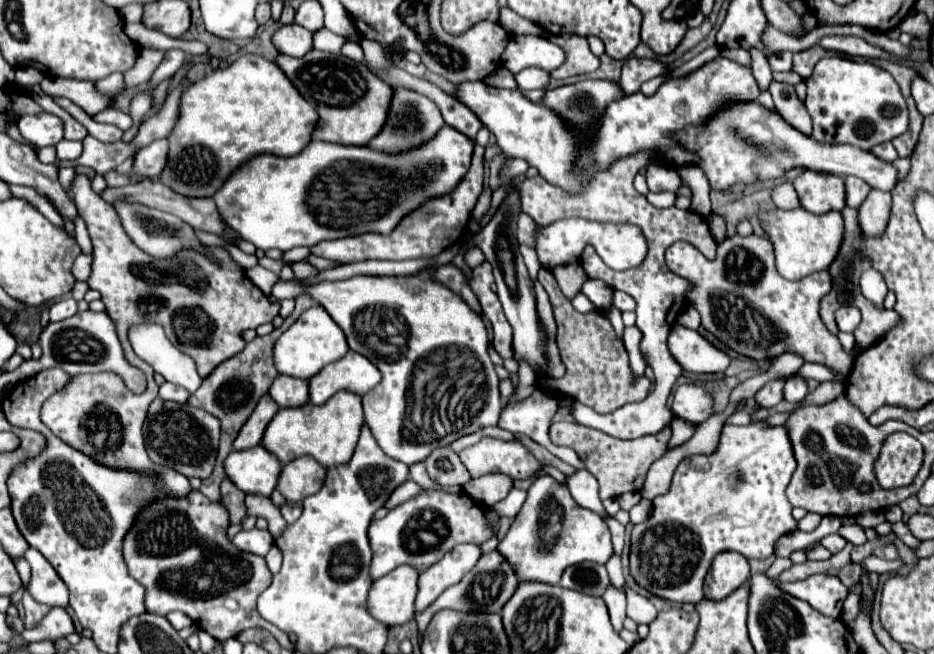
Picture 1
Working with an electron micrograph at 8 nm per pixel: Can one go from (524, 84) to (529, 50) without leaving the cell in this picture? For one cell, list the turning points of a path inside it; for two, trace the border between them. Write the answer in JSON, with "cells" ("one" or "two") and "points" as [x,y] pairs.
{"cells":"two","points":[[515,75],[521,72],[523,68],[528,67],[537,67],[546,70],[550,73]]}

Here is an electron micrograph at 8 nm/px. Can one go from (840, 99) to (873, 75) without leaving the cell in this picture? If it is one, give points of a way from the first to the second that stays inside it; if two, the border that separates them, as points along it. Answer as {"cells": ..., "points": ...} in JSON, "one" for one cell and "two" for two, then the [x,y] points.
{"cells":"one","points":[[843,104]]}

